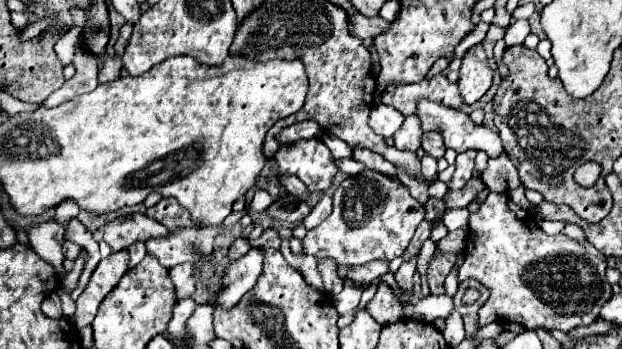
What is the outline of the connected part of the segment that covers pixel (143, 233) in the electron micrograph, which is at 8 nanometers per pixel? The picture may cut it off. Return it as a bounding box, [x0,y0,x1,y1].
[103,213,169,251]

